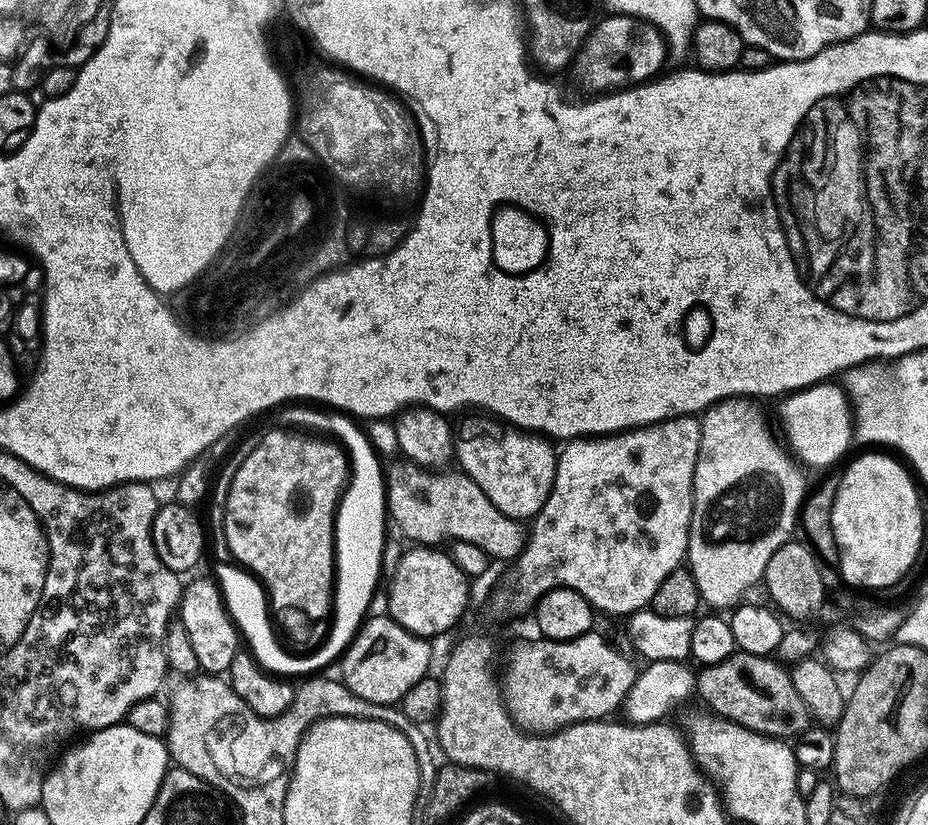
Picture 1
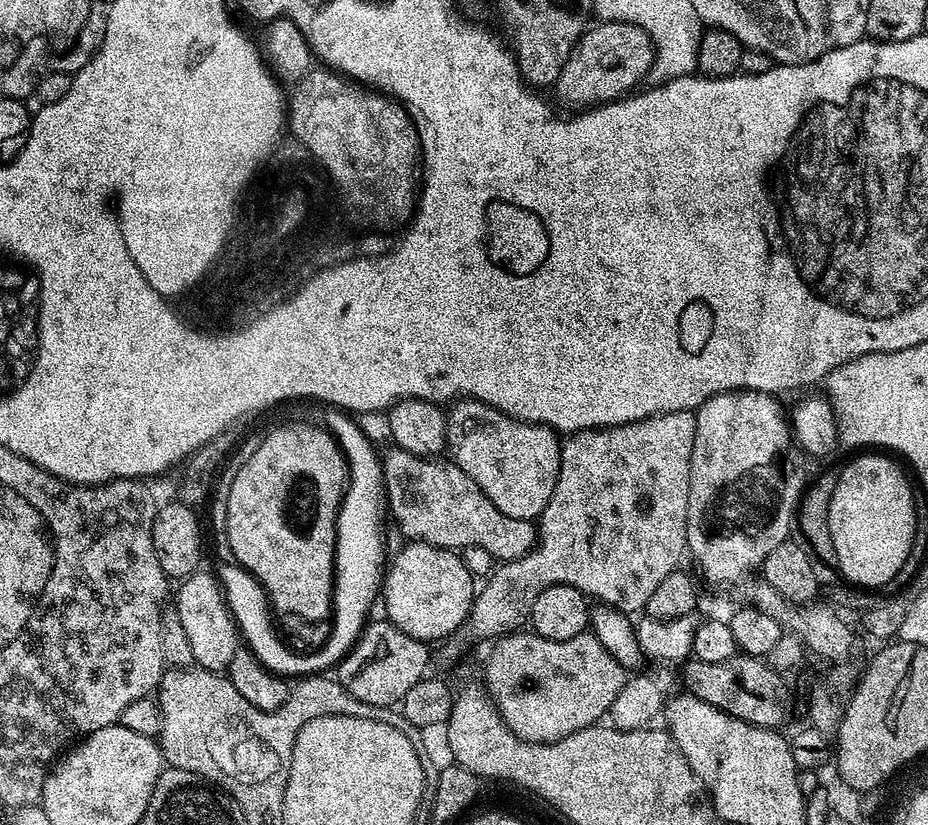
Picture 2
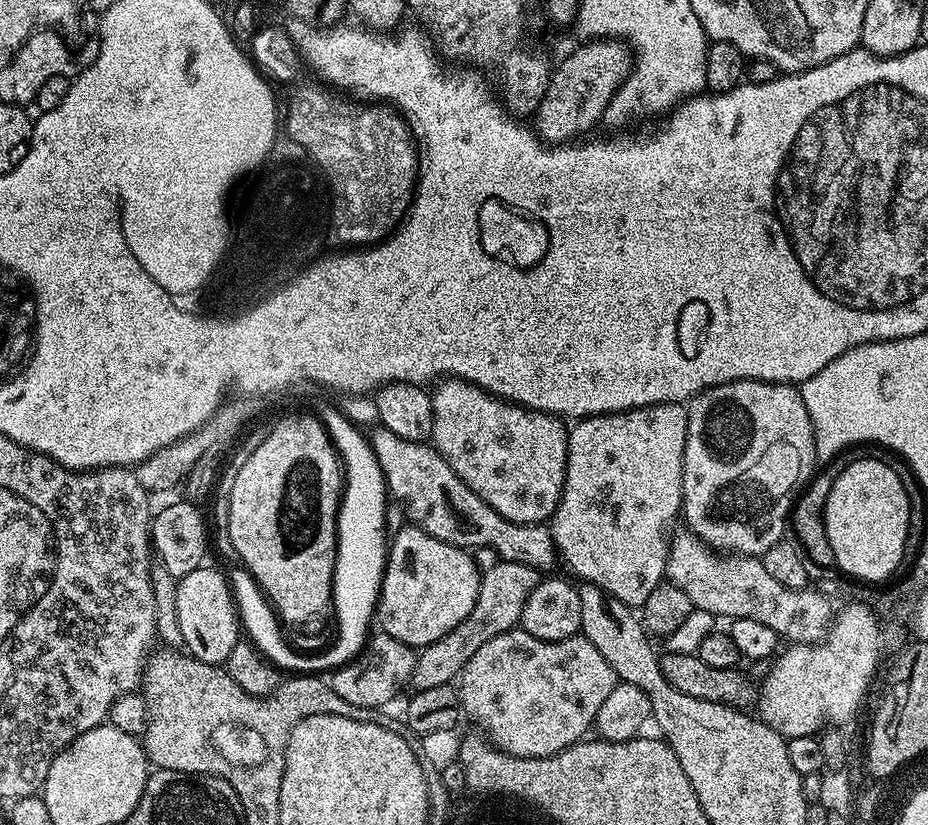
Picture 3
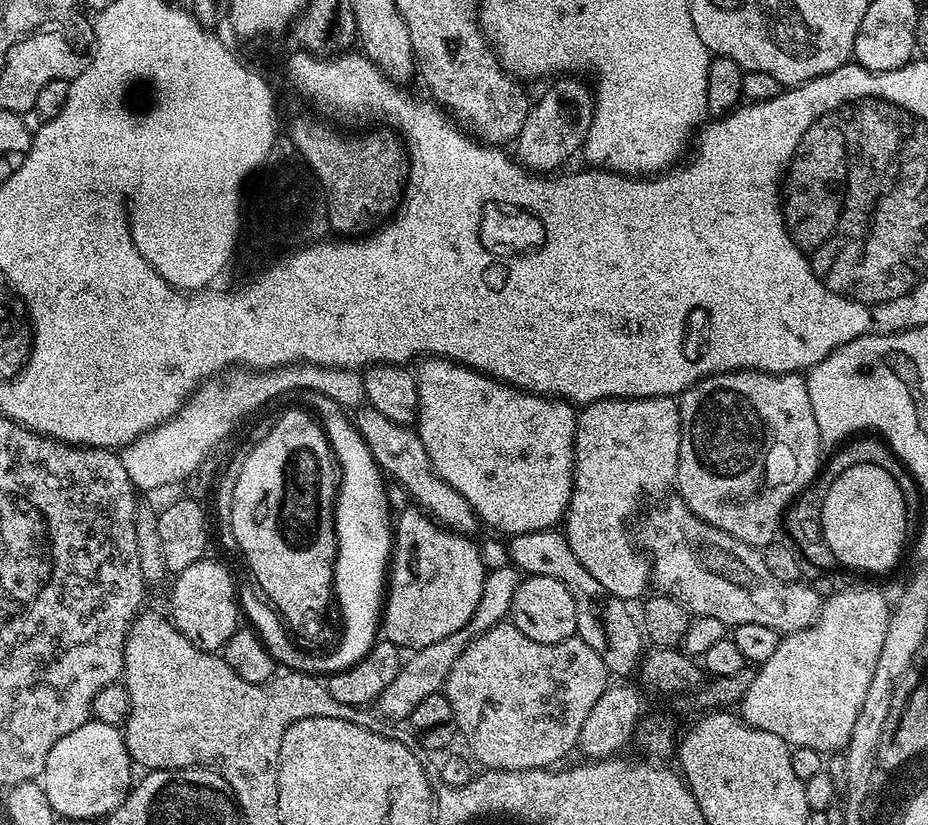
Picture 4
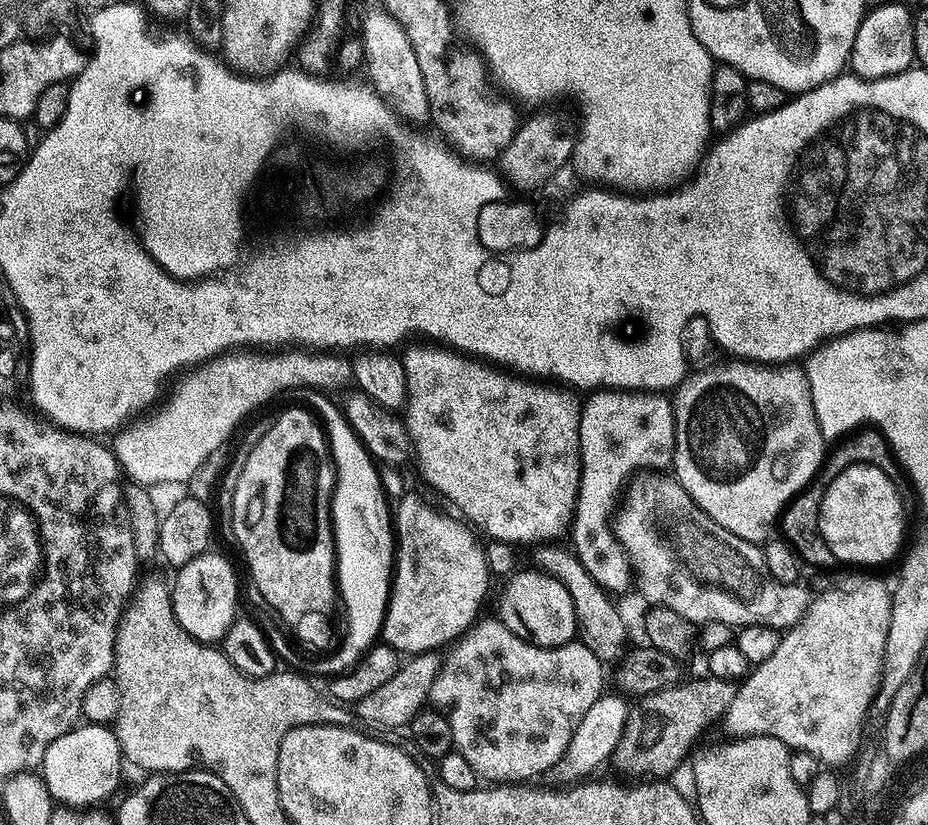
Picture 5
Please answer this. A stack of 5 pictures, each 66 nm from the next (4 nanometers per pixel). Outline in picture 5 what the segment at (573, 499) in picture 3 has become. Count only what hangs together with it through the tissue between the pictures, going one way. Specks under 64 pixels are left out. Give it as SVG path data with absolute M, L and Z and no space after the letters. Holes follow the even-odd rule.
M602 388L591 393L589 400L585 399L580 406L580 425L578 426L578 438L580 439L580 489L576 499L576 514L572 517L570 537L571 547L576 556L582 562L582 566L592 575L594 582L598 582L609 593L624 592L630 588L630 565L624 547L616 541L613 529L610 527L610 517L613 515L614 507L617 505L618 497L622 489L627 485L630 477L641 470L664 470L671 465L674 446L676 445L676 423L674 422L674 410L672 401L662 392L645 392L643 390L625 390L622 388Z

